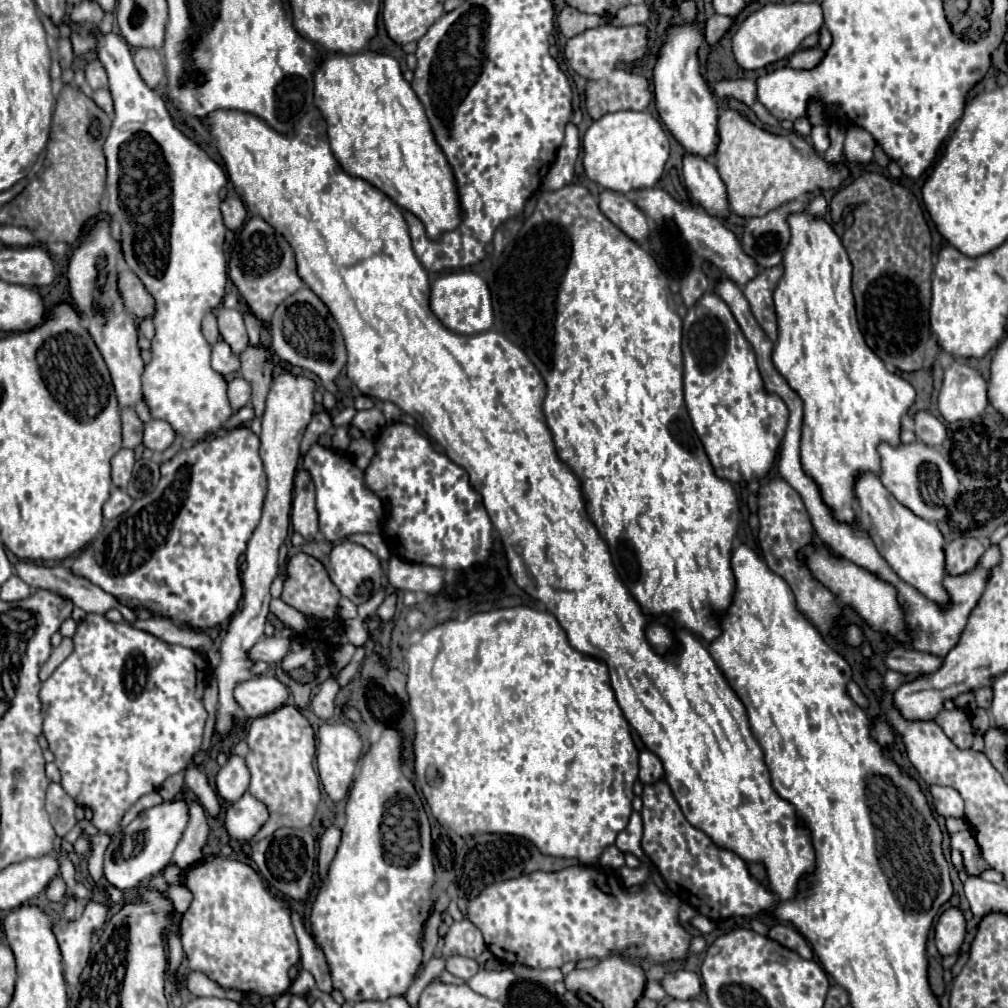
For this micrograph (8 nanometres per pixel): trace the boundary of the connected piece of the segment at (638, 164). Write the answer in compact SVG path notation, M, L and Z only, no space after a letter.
M616 111L590 125L582 139L586 175L606 189L630 193L654 187L668 159L668 137L662 125L646 111Z

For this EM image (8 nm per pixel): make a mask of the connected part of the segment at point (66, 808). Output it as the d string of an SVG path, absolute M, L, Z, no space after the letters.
M50 783L46 793L46 811L50 815L50 823L58 835L66 835L76 825L76 803L68 793L58 785Z

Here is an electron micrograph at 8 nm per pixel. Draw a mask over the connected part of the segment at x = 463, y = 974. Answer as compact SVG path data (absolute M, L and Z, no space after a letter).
M448 957L446 959L446 971L452 973L454 977L460 977L462 981L470 979L472 975L478 973L478 963L474 959L468 959L468 957Z

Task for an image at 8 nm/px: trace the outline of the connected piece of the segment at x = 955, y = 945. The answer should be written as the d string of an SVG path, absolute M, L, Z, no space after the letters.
M950 907L946 909L936 927L934 927L934 943L940 951L940 955L954 955L958 953L964 935L966 935L966 919L964 913L958 907Z

